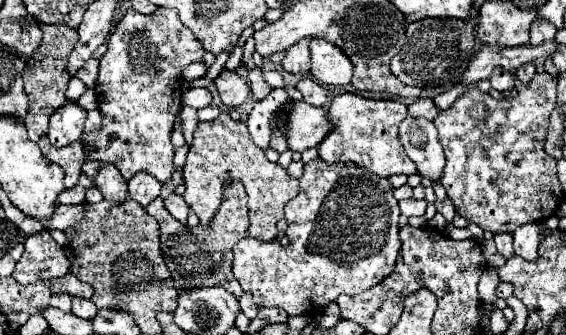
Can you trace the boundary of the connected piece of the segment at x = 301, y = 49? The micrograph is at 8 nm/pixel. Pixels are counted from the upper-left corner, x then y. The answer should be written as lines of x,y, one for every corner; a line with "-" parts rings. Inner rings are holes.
311,37
301,39
287,49
289,53
285,55
285,59
281,63
285,67
285,71
289,71
289,73
307,73
309,71
309,41
311,41

